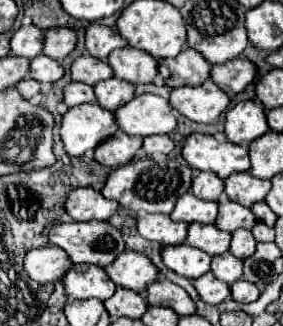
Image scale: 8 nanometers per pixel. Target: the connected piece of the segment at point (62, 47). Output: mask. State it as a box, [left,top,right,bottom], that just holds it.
[44,27,76,61]

